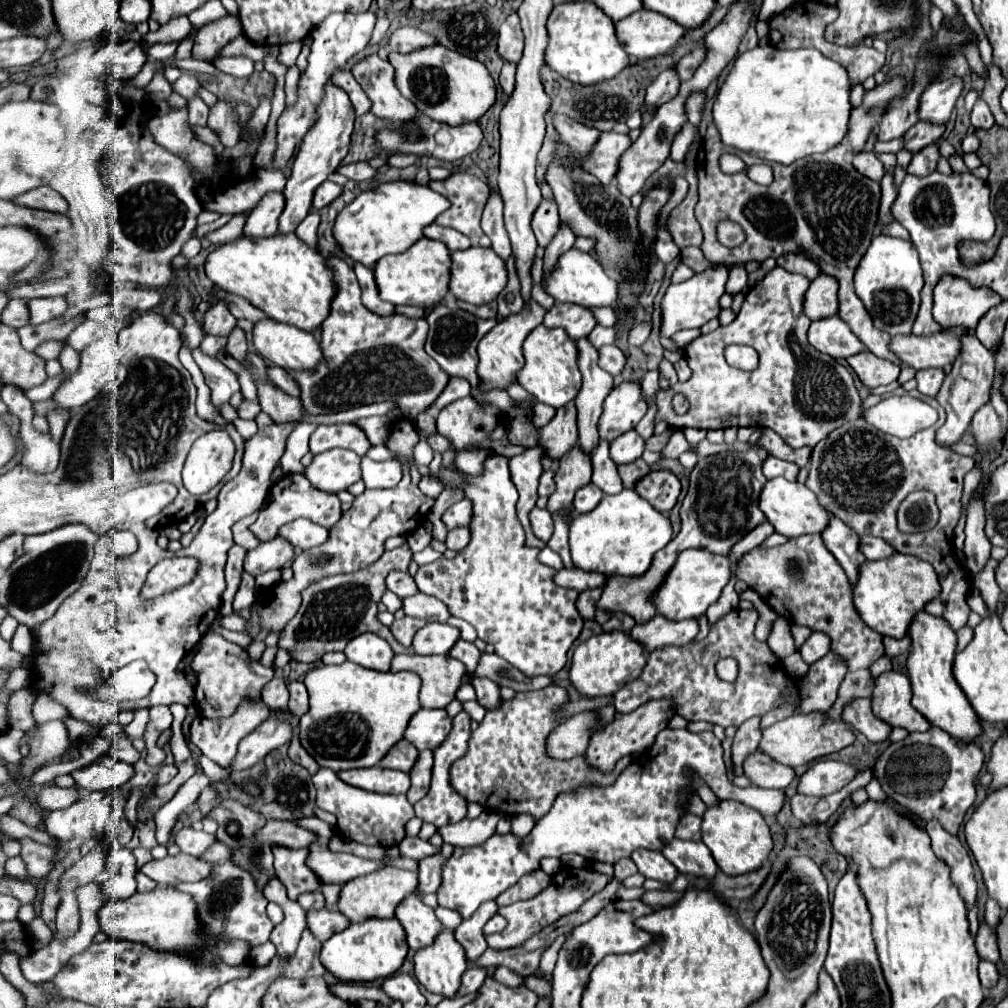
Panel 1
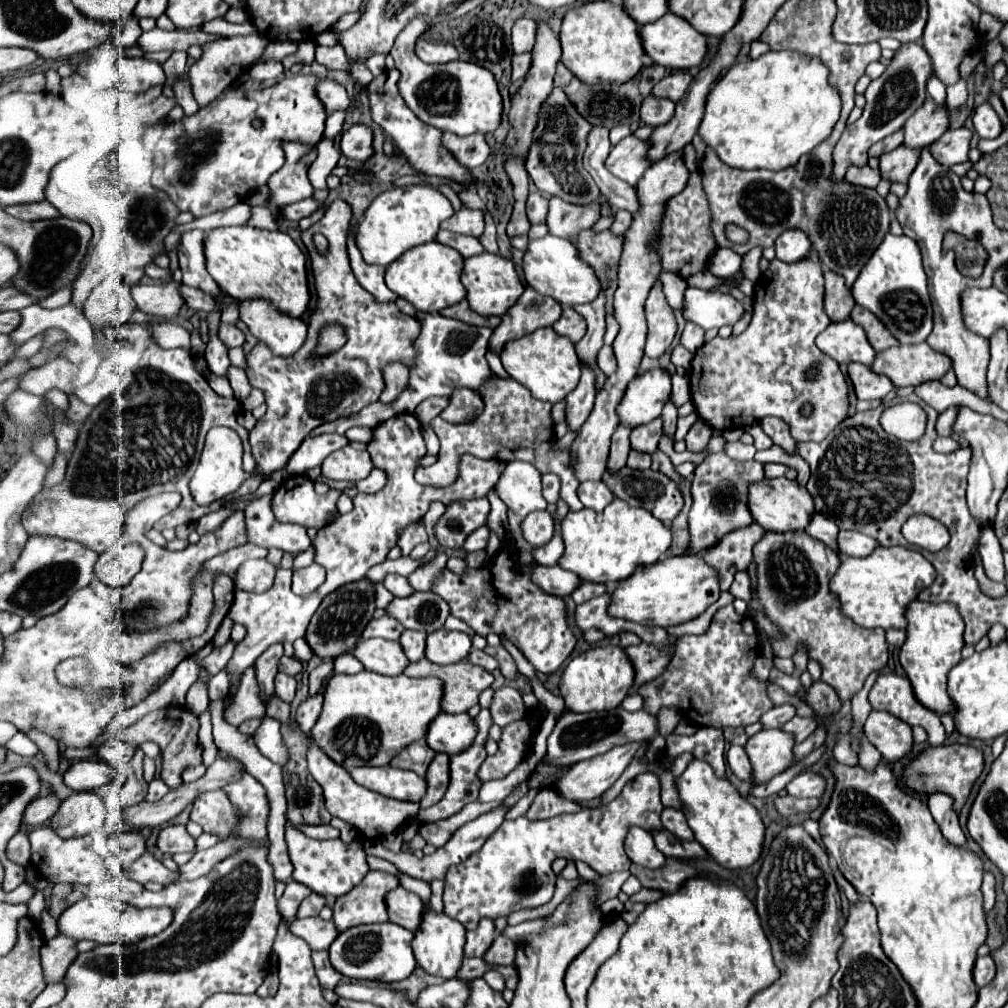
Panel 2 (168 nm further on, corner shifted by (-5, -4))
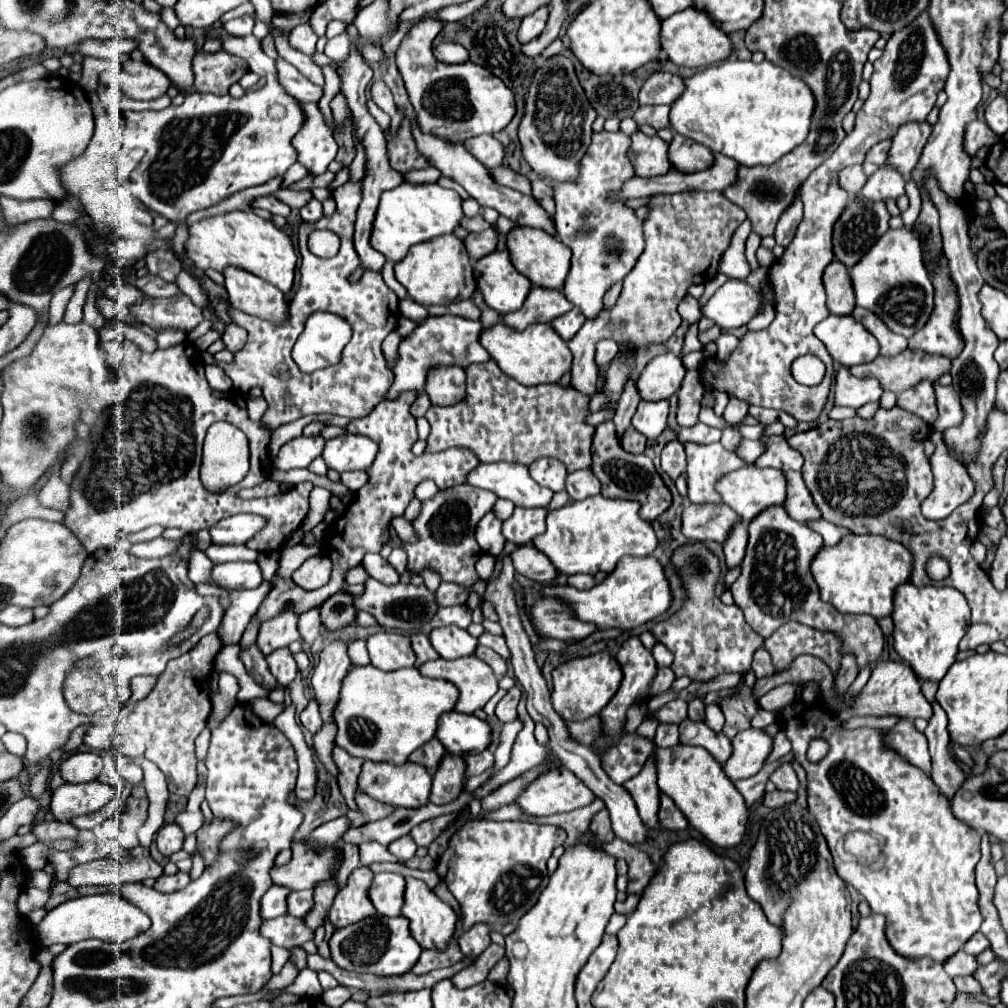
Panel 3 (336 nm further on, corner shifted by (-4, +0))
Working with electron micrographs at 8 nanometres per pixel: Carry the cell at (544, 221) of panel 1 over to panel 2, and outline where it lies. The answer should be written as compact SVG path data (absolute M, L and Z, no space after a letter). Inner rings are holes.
M531 193L529 199L527 199L527 217L529 217L529 223L531 225L541 225L545 223L547 219L547 213L549 213L549 199L541 193Z

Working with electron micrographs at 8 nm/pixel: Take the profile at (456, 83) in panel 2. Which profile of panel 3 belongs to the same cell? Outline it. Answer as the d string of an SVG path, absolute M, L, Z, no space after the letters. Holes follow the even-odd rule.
M424 19L410 29L396 51L396 65L406 83L406 91L416 111L416 125L422 133L436 135L450 143L464 143L466 139L502 131L516 113L514 93L496 79L490 71L476 63L446 65L432 53L432 41L440 33L442 23Z

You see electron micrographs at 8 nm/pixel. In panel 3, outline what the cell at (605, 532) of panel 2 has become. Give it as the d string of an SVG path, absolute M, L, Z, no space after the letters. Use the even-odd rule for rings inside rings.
M602 495L572 501L548 513L546 533L538 535L532 543L550 559L558 573L610 573L624 555L650 555L658 545L652 525L640 519L638 509L638 503L604 499Z

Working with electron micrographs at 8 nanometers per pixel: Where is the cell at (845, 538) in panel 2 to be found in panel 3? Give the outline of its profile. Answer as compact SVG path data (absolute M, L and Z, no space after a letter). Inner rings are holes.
M824 519L806 521L806 525L808 525L812 531L820 533L822 539L824 539L824 545L828 545L828 547L830 547L832 543L838 543L844 535L850 533L850 531L844 531L844 527L836 527L834 523L828 523L828 521L824 521Z

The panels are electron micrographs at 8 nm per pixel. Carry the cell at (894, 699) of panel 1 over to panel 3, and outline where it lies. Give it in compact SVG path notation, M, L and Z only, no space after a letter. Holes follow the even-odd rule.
M888 659L888 661L878 661L872 667L870 679L868 679L866 687L862 689L862 693L858 695L856 705L835 715L842 722L846 722L854 716L884 717L884 715L900 715L900 717L908 717L908 719L916 719L916 717L928 719L928 715L932 715L932 705L922 695L920 679L912 671L912 667L908 663L900 663L900 661L890 661Z

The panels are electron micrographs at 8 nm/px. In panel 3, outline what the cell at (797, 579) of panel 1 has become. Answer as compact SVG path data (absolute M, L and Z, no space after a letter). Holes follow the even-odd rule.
M768 507L750 521L750 541L746 557L742 561L742 575L730 587L734 603L742 609L746 623L764 639L772 635L786 621L800 621L820 631L834 631L844 639L842 653L852 651L858 659L858 667L874 665L884 647L884 635L870 615L844 615L830 603L824 603L818 595L818 587L808 571L812 555L824 545L820 535L808 531L804 523L788 517L784 507Z

